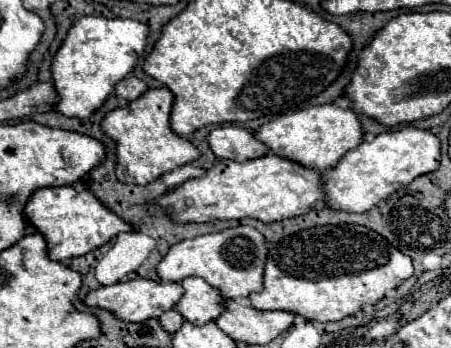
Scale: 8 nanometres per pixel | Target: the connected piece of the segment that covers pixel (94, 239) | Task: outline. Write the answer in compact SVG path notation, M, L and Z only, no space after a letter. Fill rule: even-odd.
M76 187L38 189L26 205L26 217L32 221L36 231L40 231L46 237L48 257L54 261L70 261L74 257L82 257L102 247L118 233L132 231L132 225L120 219L112 209L102 205L90 189L86 195L86 189L76 189Z

